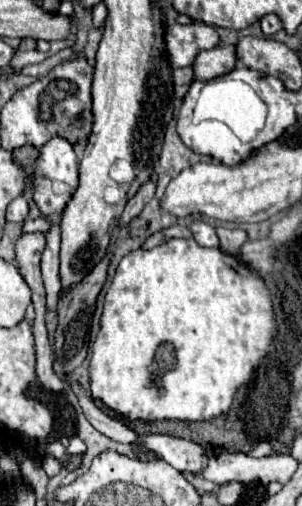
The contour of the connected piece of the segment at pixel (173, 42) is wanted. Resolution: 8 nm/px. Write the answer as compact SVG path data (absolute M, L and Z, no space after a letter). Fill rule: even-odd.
M192 22L188 26L166 26L166 46L172 68L192 66L198 52L216 47L219 41L216 28L204 22Z

